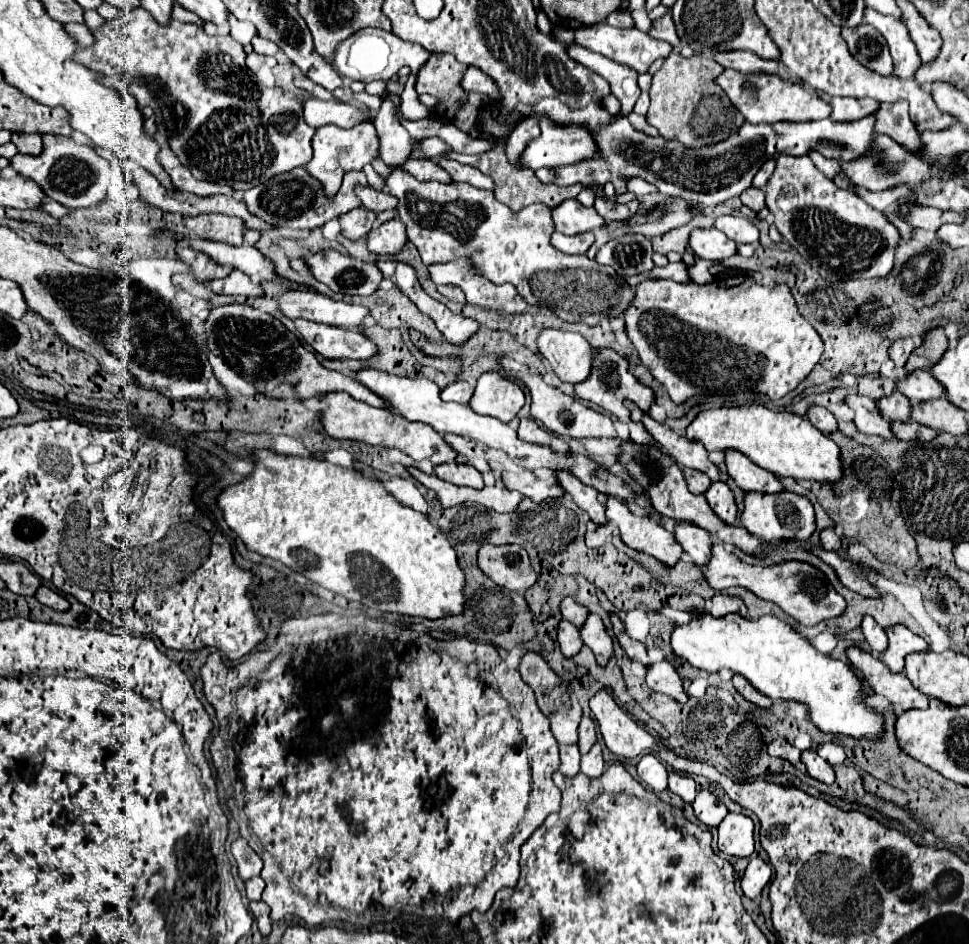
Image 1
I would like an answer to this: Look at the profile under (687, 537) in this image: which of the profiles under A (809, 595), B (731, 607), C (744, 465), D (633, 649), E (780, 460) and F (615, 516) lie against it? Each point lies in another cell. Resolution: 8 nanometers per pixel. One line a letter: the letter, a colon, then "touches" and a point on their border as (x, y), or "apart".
A: touches (709, 556)
B: apart
C: apart
D: apart
E: apart
F: touches (677, 541)

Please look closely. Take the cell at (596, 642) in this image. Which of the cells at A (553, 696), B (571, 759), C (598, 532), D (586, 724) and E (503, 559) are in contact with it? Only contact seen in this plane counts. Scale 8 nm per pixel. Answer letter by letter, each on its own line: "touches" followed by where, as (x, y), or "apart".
A: apart
B: apart
C: apart
D: apart
E: apart

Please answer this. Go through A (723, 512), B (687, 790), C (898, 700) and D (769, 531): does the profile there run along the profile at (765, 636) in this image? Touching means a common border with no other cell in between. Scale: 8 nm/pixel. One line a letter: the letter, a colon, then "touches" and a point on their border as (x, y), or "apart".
A: apart
B: apart
C: touches (855, 670)
D: apart

